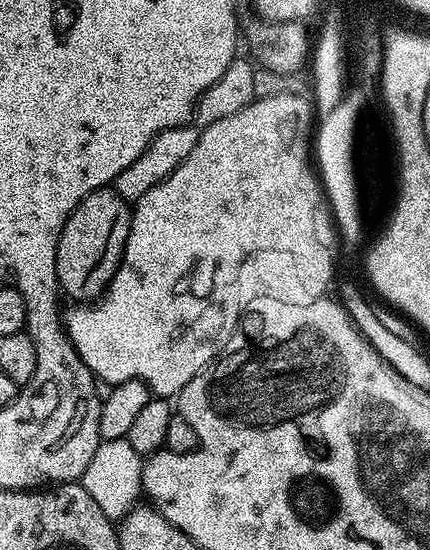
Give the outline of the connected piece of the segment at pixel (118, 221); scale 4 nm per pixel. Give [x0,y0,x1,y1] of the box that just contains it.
[55,187,132,303]

